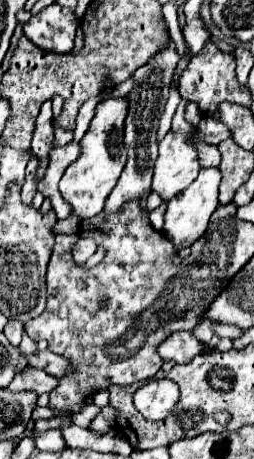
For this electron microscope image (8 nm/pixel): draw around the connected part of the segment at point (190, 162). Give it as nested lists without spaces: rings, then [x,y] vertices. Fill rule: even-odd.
[[[182,109],[176,111],[174,119],[172,119],[172,129],[166,133],[166,137],[160,141],[160,155],[156,159],[154,165],[154,181],[152,181],[152,189],[162,197],[162,199],[172,199],[174,195],[178,195],[180,191],[184,191],[198,175],[200,171],[200,161],[198,161],[198,151],[196,151],[196,141],[206,141],[208,145],[218,145],[220,141],[228,139],[230,131],[228,127],[224,127],[220,121],[210,119],[210,117],[202,117],[200,125],[190,125],[184,115]]]

